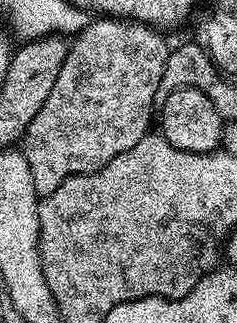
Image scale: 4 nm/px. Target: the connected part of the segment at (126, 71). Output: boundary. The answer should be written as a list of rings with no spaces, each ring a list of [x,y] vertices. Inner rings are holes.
[[[95,18],[70,41],[65,54],[65,62],[61,62],[61,74],[57,74],[57,82],[53,82],[53,90],[49,93],[49,98],[45,98],[45,106],[41,106],[41,110],[37,110],[33,122],[29,122],[27,133],[21,141],[23,157],[29,162],[29,170],[33,174],[36,196],[42,198],[53,194],[53,190],[57,190],[59,183],[62,180],[68,180],[70,176],[85,176],[88,172],[96,172],[98,168],[103,168],[109,162],[113,162],[113,158],[117,158],[117,154],[125,154],[125,150],[129,150],[129,146],[137,146],[137,142],[141,142],[141,138],[148,135],[150,128],[147,127],[153,124],[153,117],[157,112],[155,102],[157,86],[161,86],[161,74],[165,74],[165,62],[169,51],[169,44],[163,41],[163,36],[164,33],[156,30],[152,25],[140,24],[130,18]]]

